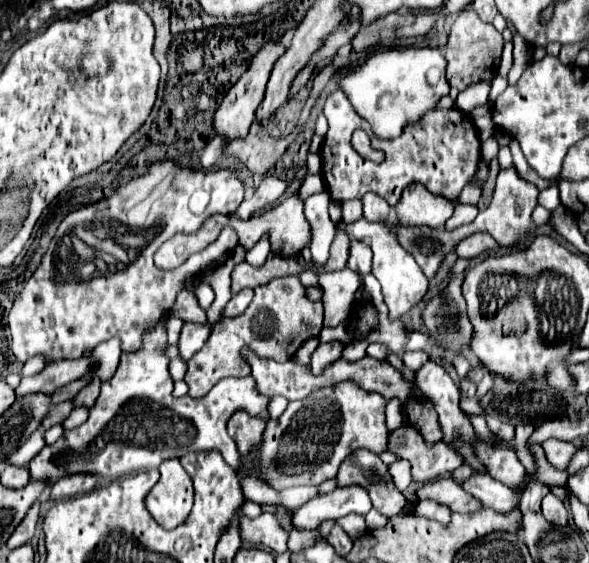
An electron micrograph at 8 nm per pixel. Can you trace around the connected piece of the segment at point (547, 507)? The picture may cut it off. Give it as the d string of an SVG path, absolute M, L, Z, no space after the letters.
M551 493L551 499L543 499L541 503L543 517L557 527L566 527L569 524L569 509L563 505L563 501Z

